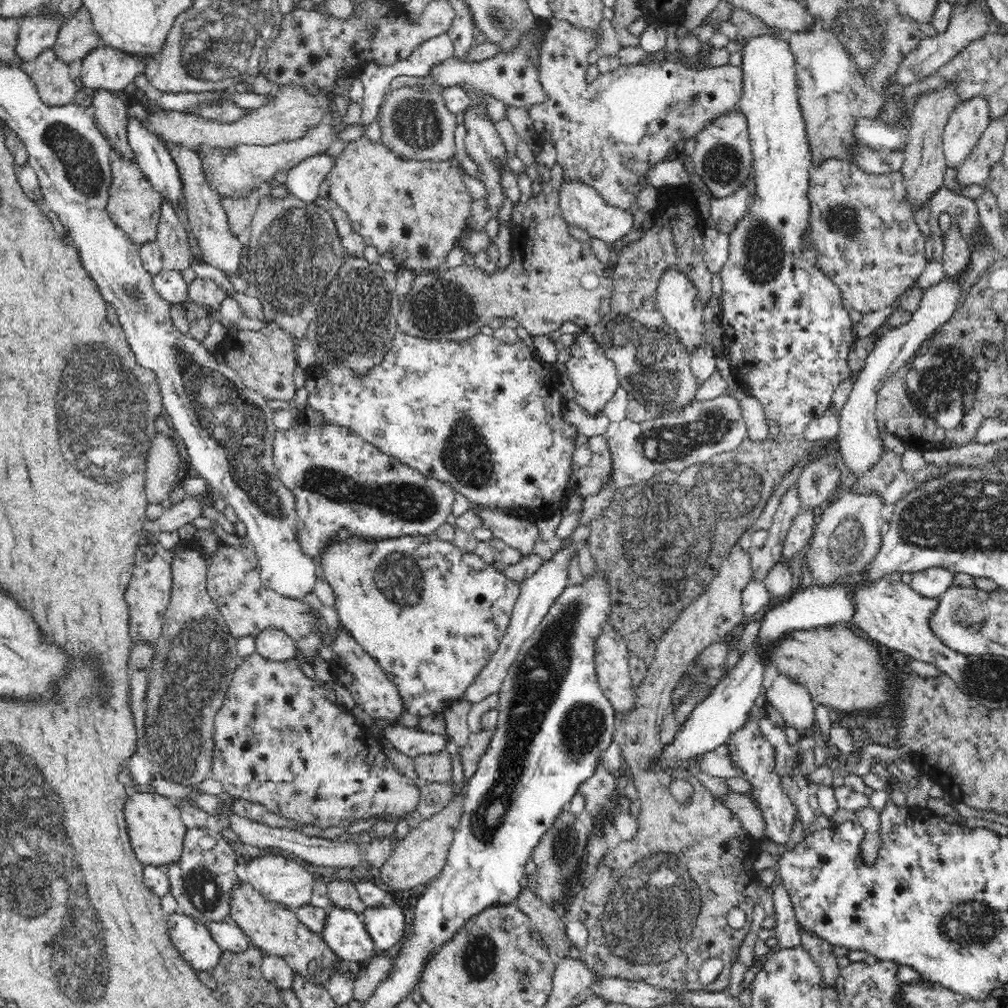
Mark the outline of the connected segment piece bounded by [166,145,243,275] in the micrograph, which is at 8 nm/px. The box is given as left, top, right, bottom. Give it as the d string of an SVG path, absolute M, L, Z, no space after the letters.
M166 145L166 148L170 149L170 154L173 155L173 159L177 162L178 170L181 173L181 181L185 186L188 222L190 223L190 230L202 250L202 261L224 273L241 274L239 269L242 242L238 241L237 236L230 230L228 215L226 215L221 203L223 198L218 191L214 191L206 178L200 156L193 150L186 148L173 148L170 145Z

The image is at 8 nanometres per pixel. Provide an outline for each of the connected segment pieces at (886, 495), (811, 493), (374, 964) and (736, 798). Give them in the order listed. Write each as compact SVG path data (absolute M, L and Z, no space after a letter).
M884 450L882 455L882 461L858 479L851 490L857 494L875 494L884 504L894 504L915 485L904 473L900 455L888 450Z
M824 452L820 455L817 460L802 467L795 478L799 504L817 510L830 501L841 482L837 467L824 461Z
M372 957L365 963L365 969L355 978L353 988L353 998L356 1002L364 1002L374 993L380 982L388 977L387 971L390 970L391 964L395 957L383 958Z
M729 790L724 806L728 808L735 818L742 824L754 840L765 838L765 819L756 800L748 793L735 793Z

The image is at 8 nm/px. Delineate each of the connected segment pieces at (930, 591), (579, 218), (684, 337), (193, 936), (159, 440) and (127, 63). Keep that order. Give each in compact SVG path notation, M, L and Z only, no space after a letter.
M926 569L913 573L911 589L924 598L939 599L953 583L954 573L946 569Z
M578 179L563 181L559 190L559 207L563 214L563 219L570 227L576 226L586 230L591 237L600 238L607 244L614 242L632 229L633 215L631 211L612 206L598 195L594 187L584 184Z
M677 267L666 268L657 286L655 308L662 312L666 325L676 331L682 347L688 352L694 351L705 342L706 328L702 319L702 305L696 287L682 274Z
M182 913L167 916L169 936L181 957L195 970L210 971L222 954L208 927Z
M155 432L147 449L145 462L147 502L156 504L170 499L170 494L176 484L176 474L179 472L183 452L176 447L174 441Z
M98 46L83 58L80 80L89 92L110 90L123 95L123 90L134 80L138 73L143 73L147 66L148 57L136 57L109 46Z

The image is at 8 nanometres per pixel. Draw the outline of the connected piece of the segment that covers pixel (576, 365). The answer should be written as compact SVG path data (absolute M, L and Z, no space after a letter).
M580 335L570 348L570 360L565 367L575 393L575 401L588 414L600 413L619 388L617 369L592 336Z

